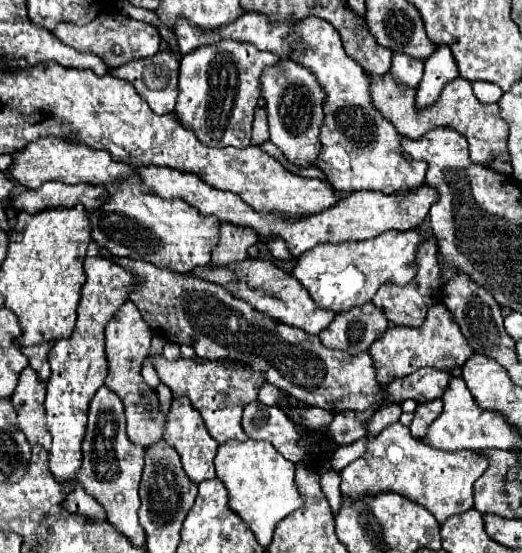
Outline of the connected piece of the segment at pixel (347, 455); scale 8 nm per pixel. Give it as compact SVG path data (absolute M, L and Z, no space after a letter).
M360 438L360 440L356 440L356 442L350 444L350 446L338 446L338 448L334 450L332 458L330 458L332 468L334 468L334 470L342 470L346 464L350 464L350 462L358 460L360 456L364 456L364 454L366 454L366 442L368 442L366 438Z

